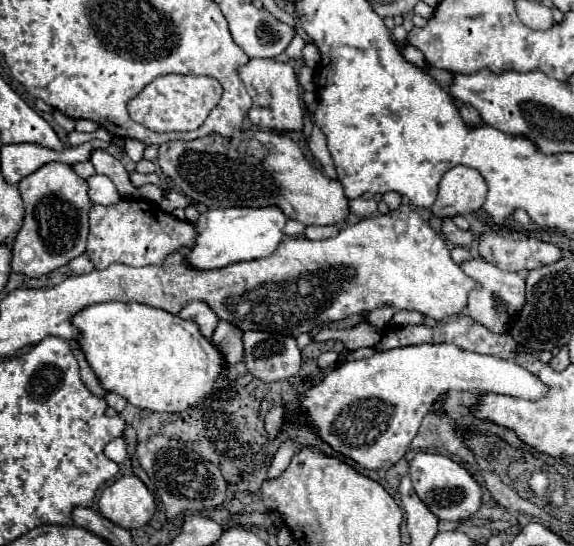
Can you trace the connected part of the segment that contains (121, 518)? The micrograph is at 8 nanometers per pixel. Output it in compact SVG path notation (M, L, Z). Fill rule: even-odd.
M127 475L101 493L99 513L125 529L141 529L155 513L155 499L139 477Z

